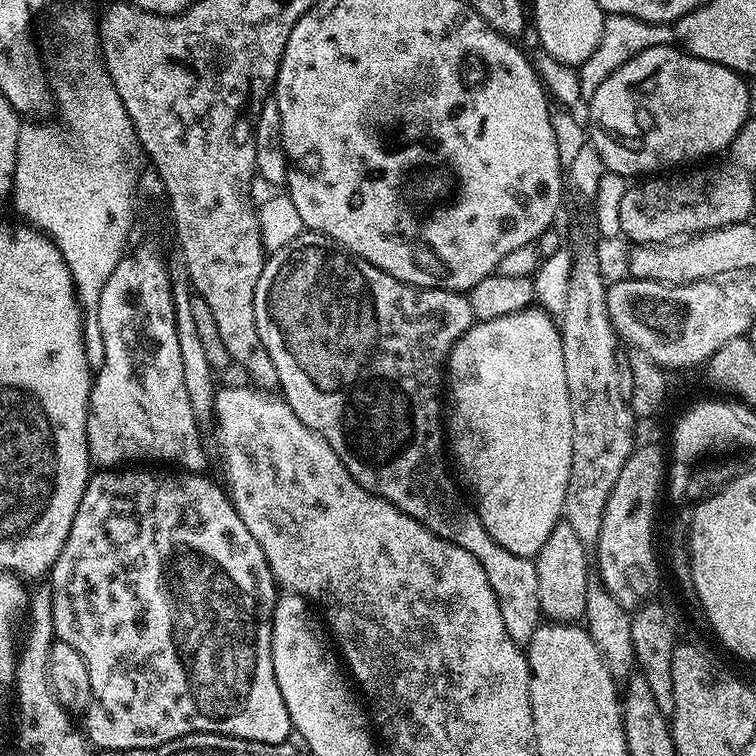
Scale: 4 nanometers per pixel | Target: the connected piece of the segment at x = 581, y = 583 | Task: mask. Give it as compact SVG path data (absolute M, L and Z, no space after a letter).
M561 522L550 530L550 538L546 538L546 546L534 557L538 570L538 598L541 613L549 621L571 624L584 619L586 610L586 590L590 583L590 552L578 538L574 526Z

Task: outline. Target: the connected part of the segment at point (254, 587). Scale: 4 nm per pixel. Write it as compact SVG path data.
M128 466L123 470L96 470L89 475L82 502L78 502L78 514L74 514L70 534L50 573L56 639L66 642L66 646L74 646L74 650L82 654L82 662L86 662L90 674L92 704L83 717L84 724L82 720L88 743L93 749L105 748L116 754L157 748L195 732L217 732L250 742L285 743L294 729L290 710L286 710L286 702L282 702L282 690L278 690L278 678L274 678L272 611L278 599L278 585L266 562L266 554L262 554L262 546L258 546L254 534L246 530L246 522L238 518L238 510L234 510L227 491L219 483L216 485L208 474L183 470L151 472L148 468L151 467Z

